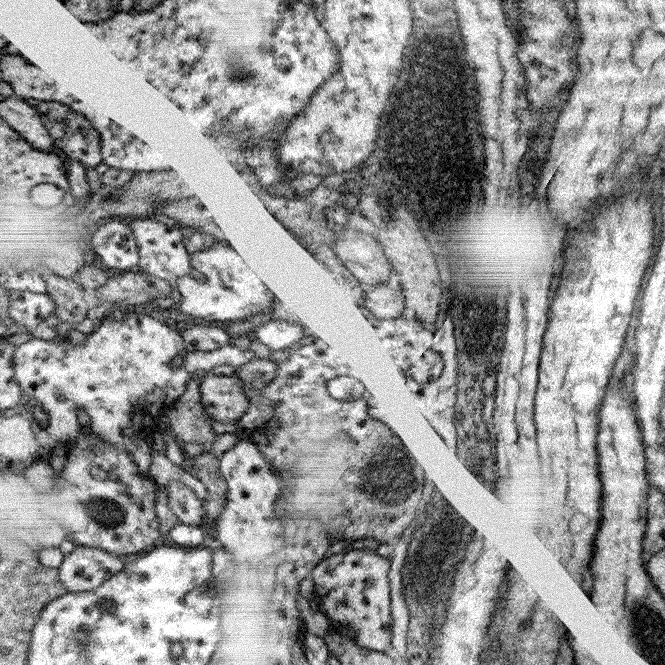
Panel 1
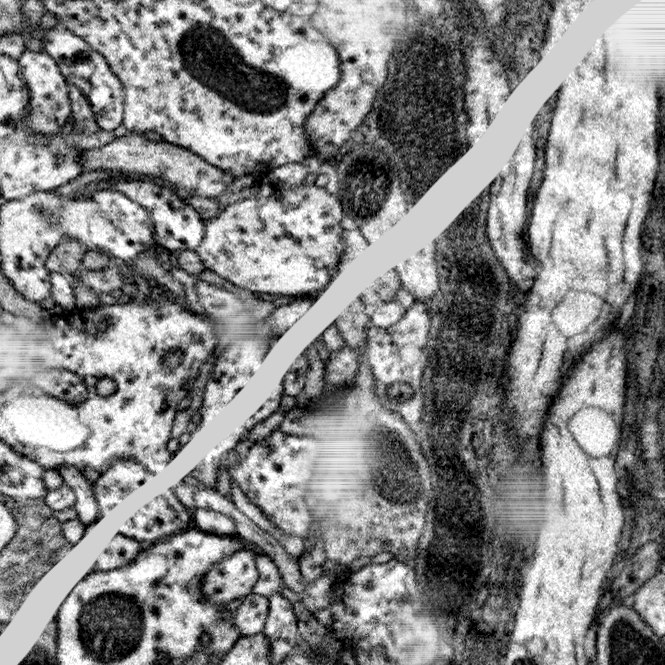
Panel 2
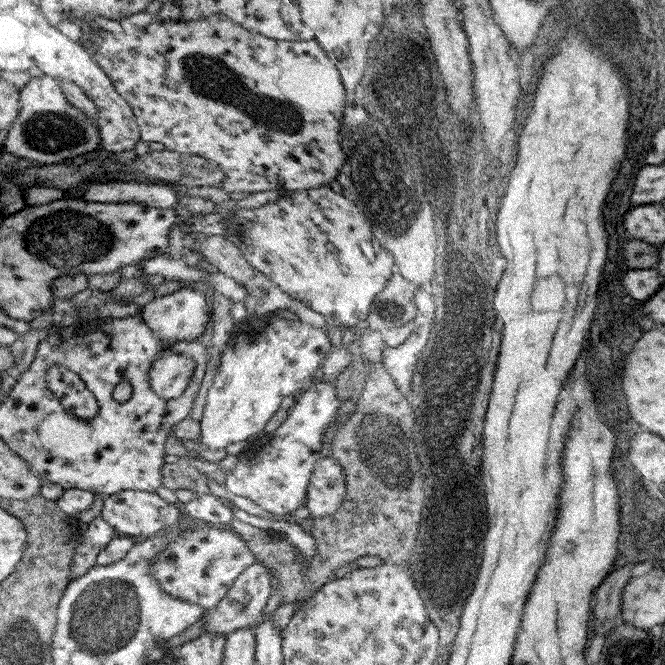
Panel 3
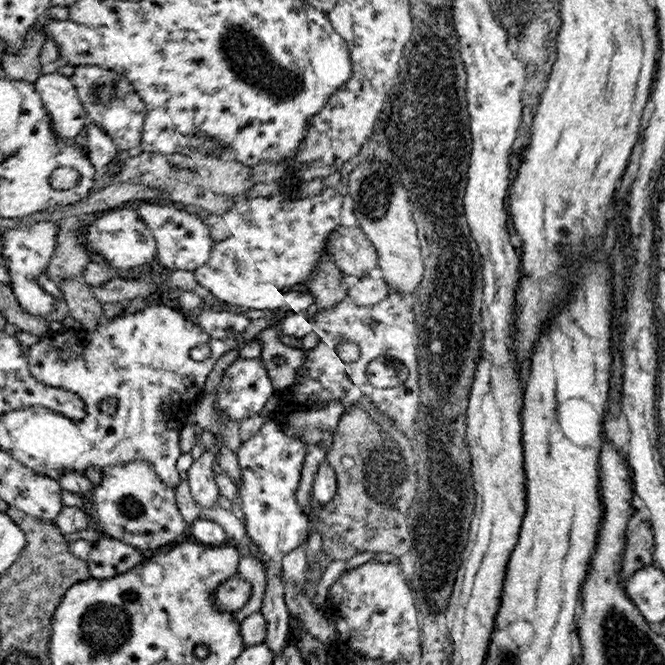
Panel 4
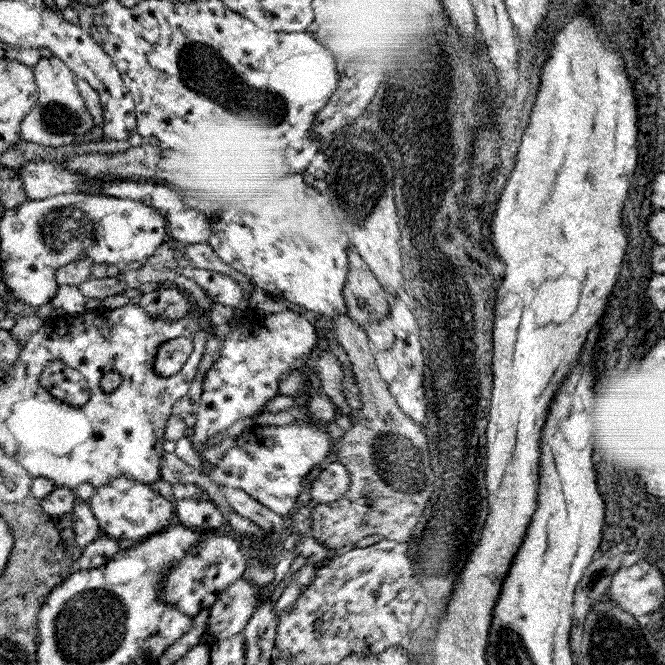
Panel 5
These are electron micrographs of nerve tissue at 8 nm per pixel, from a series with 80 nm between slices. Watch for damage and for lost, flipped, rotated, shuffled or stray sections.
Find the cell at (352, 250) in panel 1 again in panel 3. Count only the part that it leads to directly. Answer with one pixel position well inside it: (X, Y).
(394, 308)

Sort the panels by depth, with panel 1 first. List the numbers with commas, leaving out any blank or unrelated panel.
1, 4, 2, 5, 3

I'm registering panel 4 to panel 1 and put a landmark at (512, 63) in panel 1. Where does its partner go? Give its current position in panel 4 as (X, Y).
(499, 55)

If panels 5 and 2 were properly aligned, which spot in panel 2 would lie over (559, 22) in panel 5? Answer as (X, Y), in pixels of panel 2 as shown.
(561, 6)

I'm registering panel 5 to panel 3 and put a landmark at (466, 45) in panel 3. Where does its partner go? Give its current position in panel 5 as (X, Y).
(481, 50)

